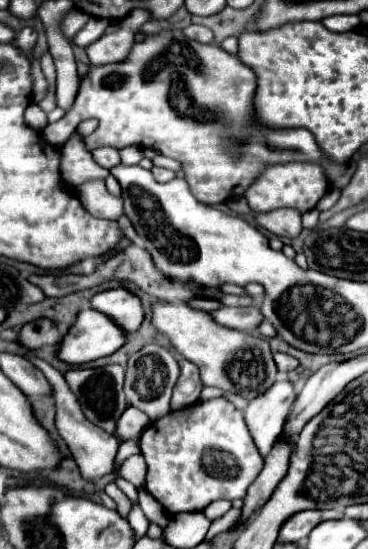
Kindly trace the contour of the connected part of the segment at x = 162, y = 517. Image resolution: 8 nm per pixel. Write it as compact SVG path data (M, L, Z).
M139 488L139 506L149 518L149 522L155 522L159 528L165 528L169 524L169 514L161 508L161 504L145 488Z

